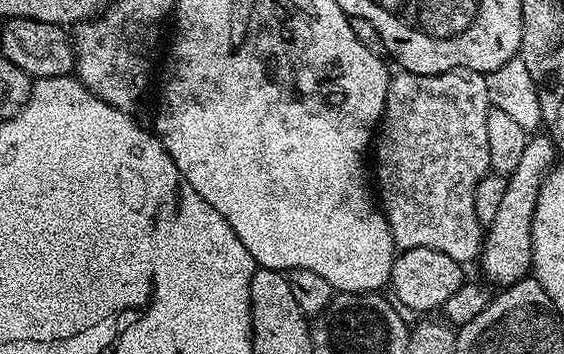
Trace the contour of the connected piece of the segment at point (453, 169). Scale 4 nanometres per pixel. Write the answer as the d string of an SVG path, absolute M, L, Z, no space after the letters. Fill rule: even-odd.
M451 70L441 74L409 74L400 72L389 81L384 105L384 117L378 126L374 138L374 186L378 191L378 206L384 212L384 219L392 233L392 241L400 250L410 248L434 248L434 252L446 252L454 261L461 264L475 263L480 256L482 245L482 227L478 216L474 216L474 188L478 188L478 180L489 173L490 148L486 137L486 116L490 109L488 101L488 80L476 70Z

